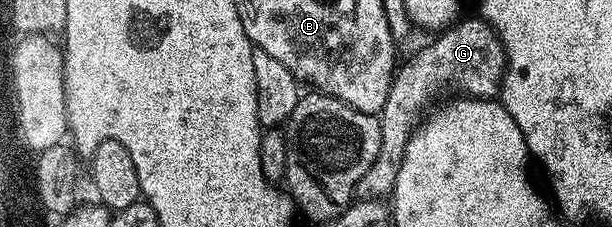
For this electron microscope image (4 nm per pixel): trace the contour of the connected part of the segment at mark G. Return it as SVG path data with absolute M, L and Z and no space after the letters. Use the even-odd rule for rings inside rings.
M460 17L454 24L436 33L428 46L421 47L404 66L402 63L396 69L389 96L385 96L385 108L377 115L381 124L381 152L377 152L373 168L361 176L357 191L360 199L382 199L394 191L397 172L401 168L411 133L432 105L430 102L434 94L455 89L454 93L459 96L494 99L500 93L505 69L503 45L482 17L474 17Z

